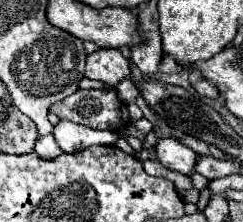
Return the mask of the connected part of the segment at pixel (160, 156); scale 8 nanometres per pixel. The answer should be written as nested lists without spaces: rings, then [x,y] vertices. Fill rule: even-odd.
[[[173,137],[159,139],[159,143],[155,145],[155,153],[157,153],[157,161],[163,167],[185,175],[189,175],[197,163],[195,151],[191,151],[189,147],[183,147],[183,143],[179,143],[179,139],[173,139]]]

